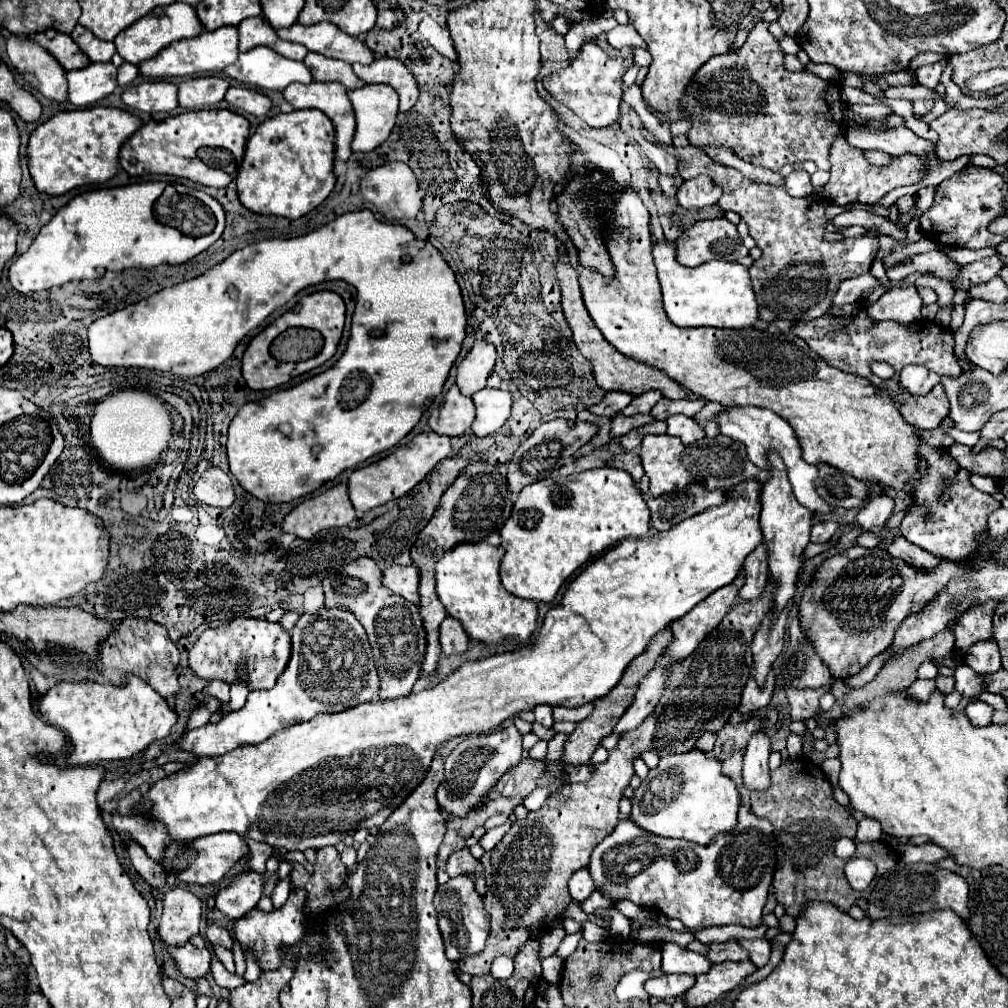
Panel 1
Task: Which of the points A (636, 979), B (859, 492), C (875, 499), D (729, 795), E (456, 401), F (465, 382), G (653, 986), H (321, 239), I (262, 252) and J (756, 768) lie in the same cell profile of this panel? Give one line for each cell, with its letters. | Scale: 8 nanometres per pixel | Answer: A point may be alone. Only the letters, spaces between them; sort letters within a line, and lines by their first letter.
A
B
C
D
E
F
G
H I
J

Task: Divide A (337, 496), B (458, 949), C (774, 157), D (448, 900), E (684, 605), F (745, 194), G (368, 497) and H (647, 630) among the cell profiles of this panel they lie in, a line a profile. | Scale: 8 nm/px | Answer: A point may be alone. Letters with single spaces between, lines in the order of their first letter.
A
B D
C
E H
F
G

